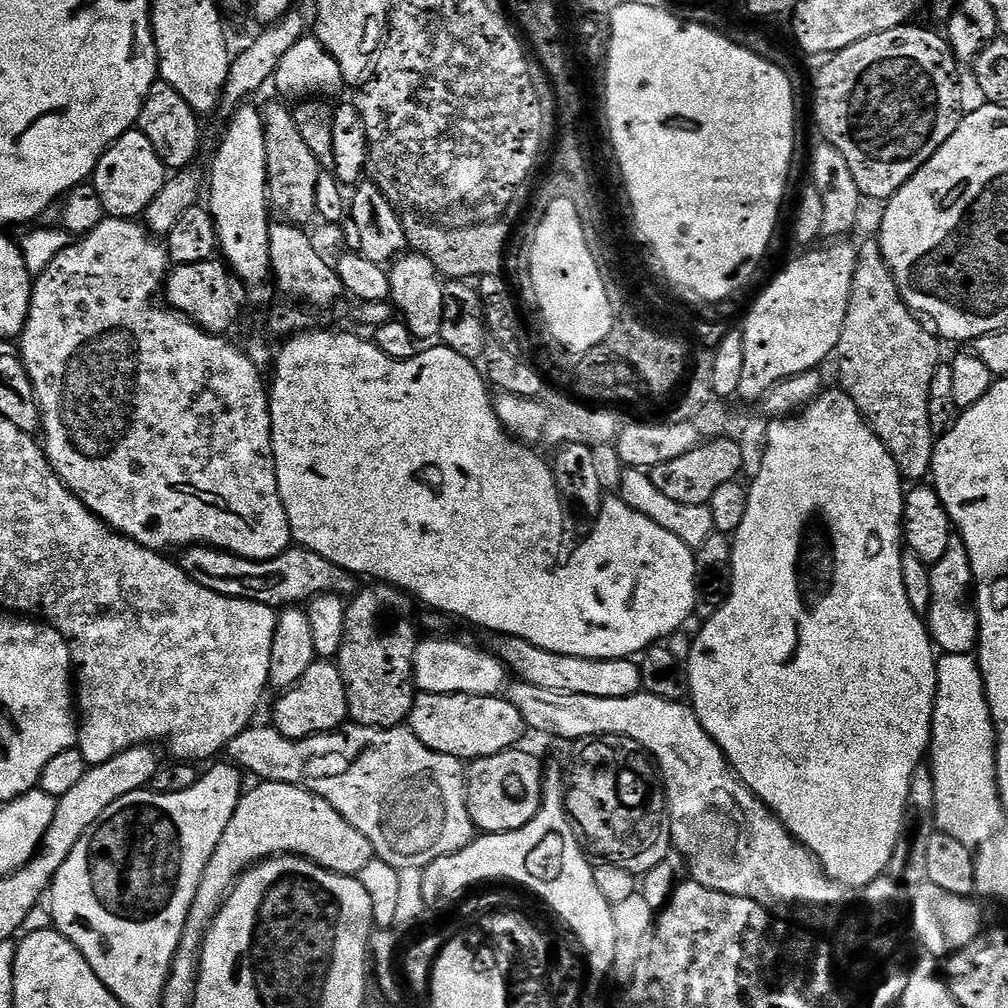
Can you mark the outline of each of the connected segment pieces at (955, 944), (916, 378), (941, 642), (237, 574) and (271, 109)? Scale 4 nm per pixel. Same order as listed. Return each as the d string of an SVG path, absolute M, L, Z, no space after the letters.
M927 882L917 884L910 892L910 920L912 916L912 932L916 935L918 943L924 947L923 951L933 958L947 958L953 956L958 950L970 946L970 942L977 940L982 935L985 927L984 920L980 917L980 908L975 904L975 899L958 894L946 894L939 886Z
M875 239L866 241L864 245L861 243L856 253L856 269L846 310L846 322L842 322L842 334L834 353L834 360L840 363L839 387L852 399L854 406L858 406L864 421L874 430L882 446L890 450L901 477L908 482L920 482L929 475L932 455L936 449L928 417L928 399L934 370L942 363L941 341L920 324L923 324L921 317L905 306L896 289L892 273L884 265L884 258L880 255L879 243Z
M953 534L950 538L946 554L942 554L942 558L931 565L930 610L926 623L932 634L933 645L941 653L966 656L977 651L980 643L980 619L976 616L970 554L966 554L966 546L958 534Z
M202 544L185 547L180 554L180 567L187 576L194 578L194 582L198 582L198 586L206 586L206 590L214 590L230 598L262 602L277 610L285 606L304 606L315 596L325 596L331 592L348 598L358 588L358 580L353 573L299 546L289 546L281 556L270 560L246 560L232 552Z
M284 104L263 105L264 133L266 134L266 162L268 163L268 198L277 217L297 226L308 226L317 219L318 178L322 165L298 134L292 108Z

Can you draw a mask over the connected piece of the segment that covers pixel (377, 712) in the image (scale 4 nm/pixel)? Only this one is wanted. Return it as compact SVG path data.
M391 584L369 585L347 601L346 634L342 634L338 667L346 686L351 723L361 728L398 728L412 713L418 695L412 683L412 659L418 643L412 625L413 601Z

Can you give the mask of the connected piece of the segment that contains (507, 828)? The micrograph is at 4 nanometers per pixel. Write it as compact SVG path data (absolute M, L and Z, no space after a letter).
M509 750L499 752L497 756L487 756L481 760L471 761L466 768L466 779L468 782L468 813L473 825L481 833L491 834L493 832L513 832L526 822L530 822L540 813L540 804L544 800L544 769L536 756L521 750Z

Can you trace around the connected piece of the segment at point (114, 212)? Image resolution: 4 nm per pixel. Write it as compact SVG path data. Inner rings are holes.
M138 130L122 134L102 154L90 184L96 189L98 198L109 217L117 220L130 220L143 217L144 211L158 198L166 179L166 169L158 150L150 143L150 138Z

